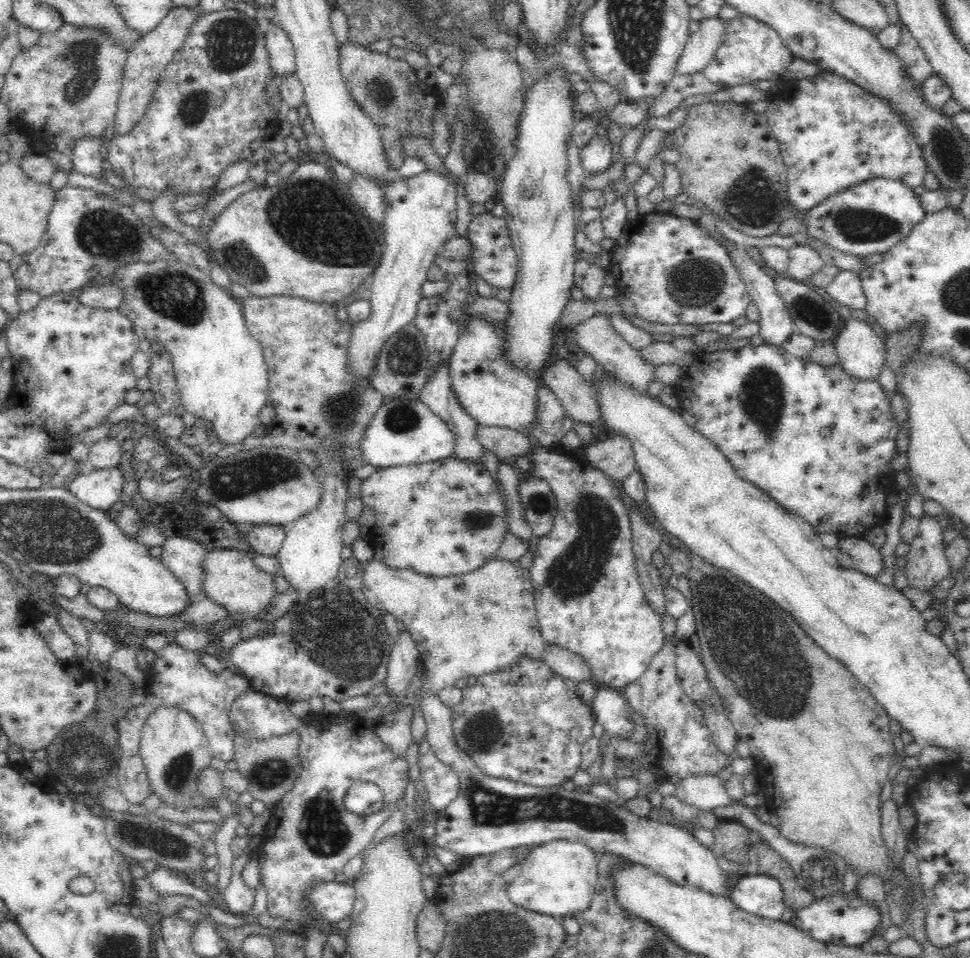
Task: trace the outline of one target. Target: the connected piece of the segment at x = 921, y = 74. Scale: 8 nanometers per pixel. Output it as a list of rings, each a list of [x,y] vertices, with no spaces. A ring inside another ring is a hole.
[[[904,24],[900,25],[900,40],[893,51],[904,63],[907,74],[912,80],[922,83],[934,73],[922,47],[917,40],[914,40],[912,33]]]

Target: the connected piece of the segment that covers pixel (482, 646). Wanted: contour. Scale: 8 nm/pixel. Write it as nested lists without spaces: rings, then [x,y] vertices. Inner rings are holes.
[[[372,558],[364,562],[364,577],[360,591],[362,591],[362,594],[370,604],[375,605],[378,610],[392,614],[392,616],[402,624],[404,630],[410,633],[410,637],[412,637],[412,640],[416,643],[416,647],[418,647],[420,665],[424,668],[424,674],[421,678],[422,686],[420,686],[420,688],[423,693],[428,693],[428,695],[436,695],[439,690],[454,685],[454,682],[460,680],[460,678],[466,679],[470,676],[475,676],[476,678],[480,675],[501,671],[503,668],[511,667],[522,657],[543,660],[543,656],[545,655],[545,648],[548,644],[543,639],[543,634],[541,633],[541,628],[537,621],[533,583],[531,582],[529,569],[522,568],[522,566],[520,566],[520,561],[494,558],[487,560],[480,568],[477,568],[477,570],[474,570],[473,572],[460,574],[458,576],[434,578],[417,574],[417,572],[408,569],[392,568],[382,560]]]

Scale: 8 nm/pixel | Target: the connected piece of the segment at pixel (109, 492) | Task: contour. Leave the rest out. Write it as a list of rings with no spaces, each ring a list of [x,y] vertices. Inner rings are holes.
[[[121,465],[110,468],[88,469],[66,484],[67,489],[91,507],[109,511],[112,504],[121,500],[124,475]]]

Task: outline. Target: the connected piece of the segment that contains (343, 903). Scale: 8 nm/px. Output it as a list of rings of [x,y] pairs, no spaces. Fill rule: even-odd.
[[[351,882],[316,883],[307,894],[314,912],[332,924],[350,918],[355,901],[355,888]]]

